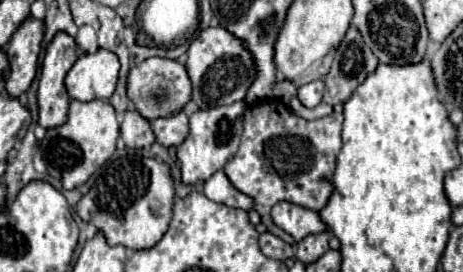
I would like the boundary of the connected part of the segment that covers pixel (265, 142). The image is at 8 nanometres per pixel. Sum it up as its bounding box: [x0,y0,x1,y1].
[223,99,341,245]

